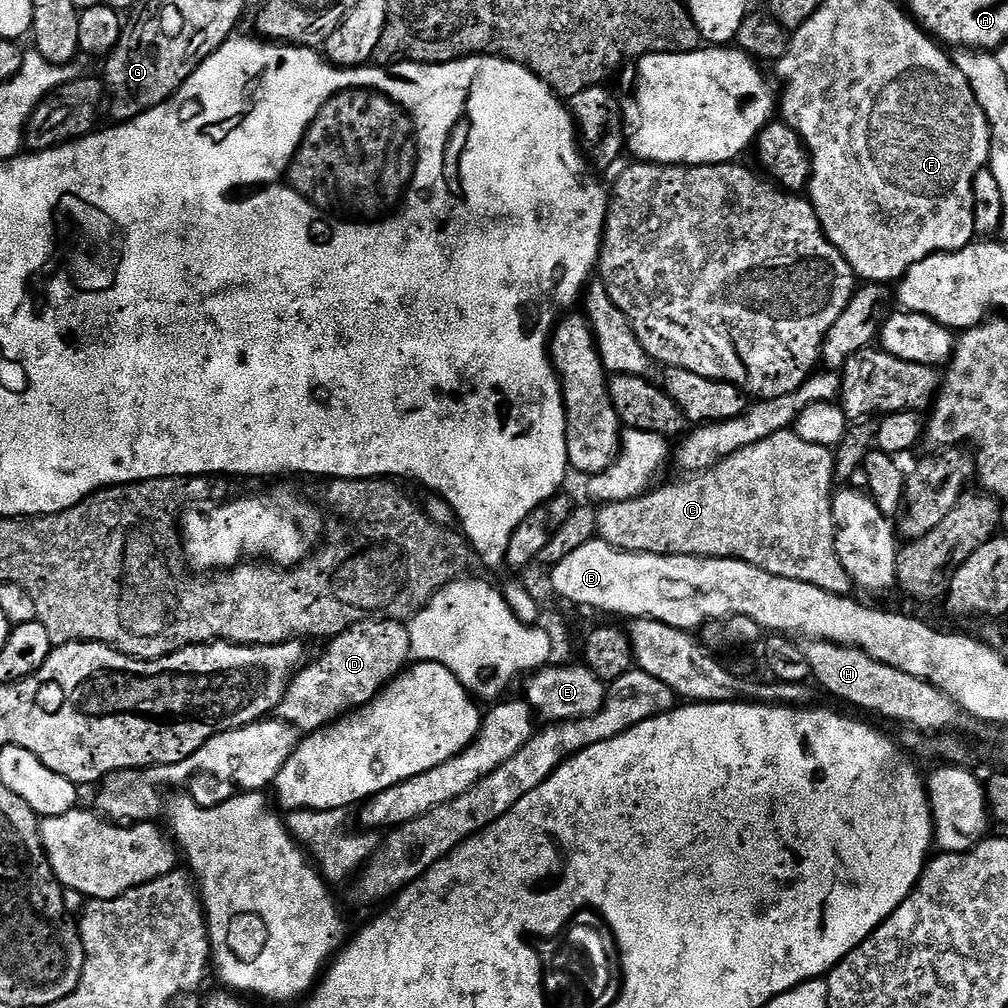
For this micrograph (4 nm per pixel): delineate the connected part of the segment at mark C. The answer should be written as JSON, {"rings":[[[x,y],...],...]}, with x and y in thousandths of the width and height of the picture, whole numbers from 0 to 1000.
{"rings":[[[779,427],[772,431],[764,431],[764,435],[756,435],[756,438],[748,438],[748,442],[740,442],[736,446],[724,450],[724,454],[720,454],[704,466],[684,471],[676,480],[663,480],[660,484],[651,482],[640,488],[638,492],[631,492],[627,496],[598,501],[593,507],[591,531],[605,542],[609,542],[612,549],[615,550],[632,548],[633,550],[653,550],[654,552],[703,552],[717,556],[735,556],[744,562],[752,562],[752,565],[760,565],[760,569],[800,577],[804,581],[812,581],[823,589],[839,591],[846,586],[847,580],[829,549],[829,515],[825,513],[828,470],[829,453],[826,445],[812,442],[808,438],[800,438],[800,435],[792,435],[792,431],[788,427]]]}

